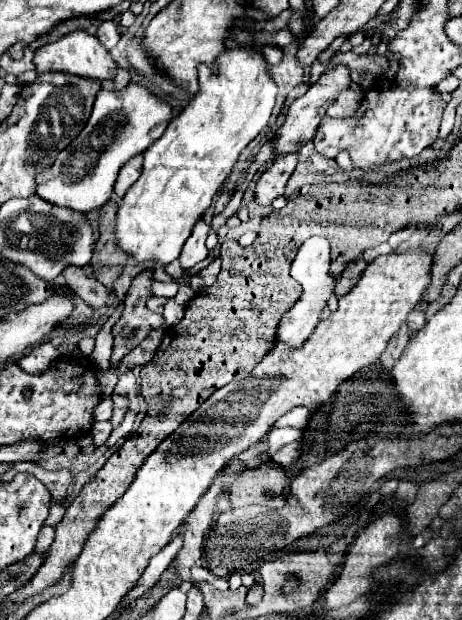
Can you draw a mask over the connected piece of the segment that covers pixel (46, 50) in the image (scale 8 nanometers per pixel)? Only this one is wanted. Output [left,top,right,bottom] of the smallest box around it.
[34,29,116,79]

